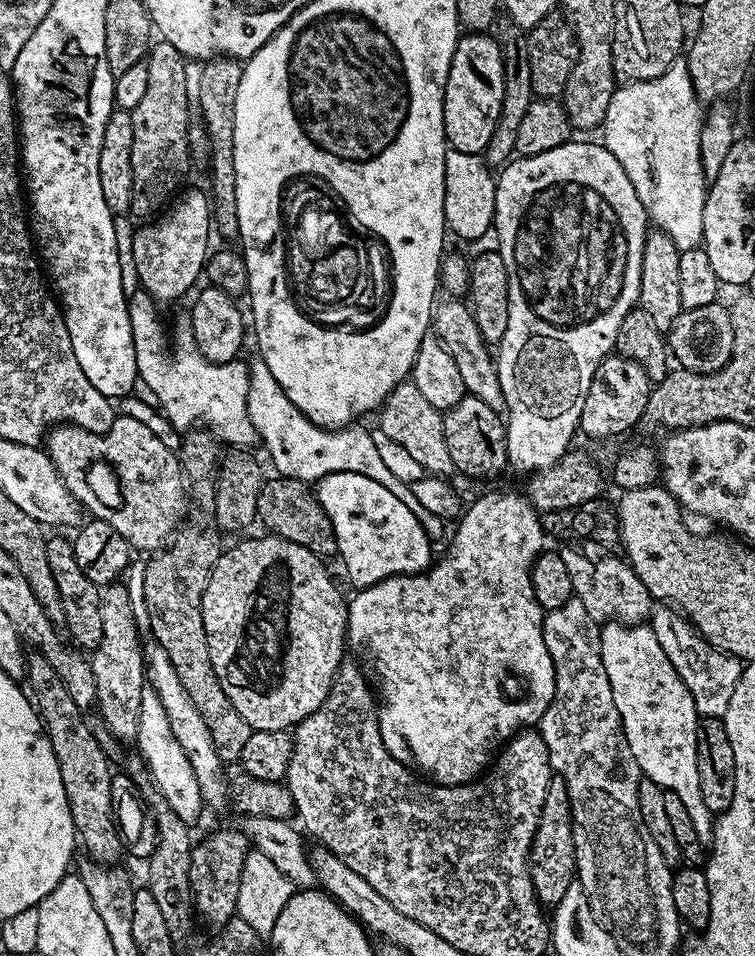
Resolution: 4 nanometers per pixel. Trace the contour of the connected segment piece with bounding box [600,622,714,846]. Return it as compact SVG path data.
M605 623L600 629L600 657L627 744L641 773L659 788L678 794L682 806L690 813L694 830L698 830L698 838L705 846L711 845L714 813L702 802L702 790L698 786L697 726L700 717L687 686L647 623Z

